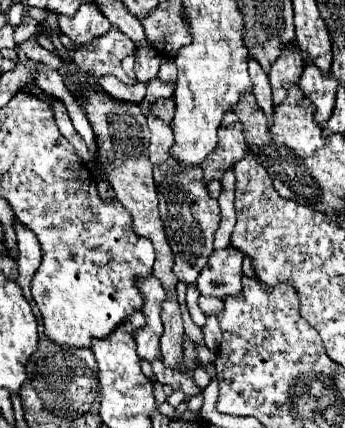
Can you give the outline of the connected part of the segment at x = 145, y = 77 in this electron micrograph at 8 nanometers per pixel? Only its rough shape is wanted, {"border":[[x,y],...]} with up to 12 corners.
{"border":[[155,48],[135,50],[135,78],[157,76],[161,54]]}

